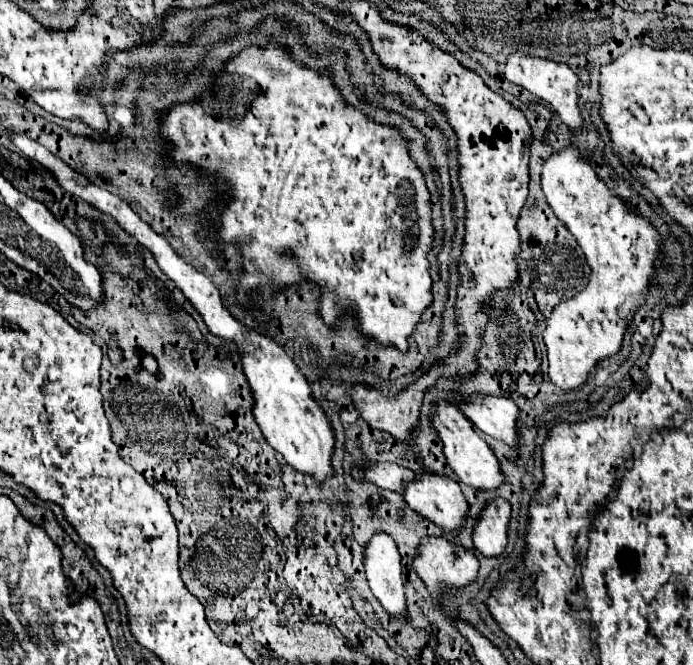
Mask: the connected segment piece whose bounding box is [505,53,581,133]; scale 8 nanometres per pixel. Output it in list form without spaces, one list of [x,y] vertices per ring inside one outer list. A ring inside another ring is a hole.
[[[513,53],[513,55],[509,55],[507,65],[505,65],[505,77],[513,85],[521,85],[529,93],[533,93],[539,99],[543,99],[545,103],[549,103],[559,113],[563,123],[573,129],[573,133],[581,127],[581,111],[579,111],[579,105],[577,105],[577,83],[579,83],[579,77],[567,65]]]

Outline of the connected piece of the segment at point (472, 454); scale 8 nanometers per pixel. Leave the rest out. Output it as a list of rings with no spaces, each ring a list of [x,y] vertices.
[[[439,401],[435,407],[435,413],[431,415],[429,421],[431,429],[439,435],[441,443],[443,443],[443,453],[447,457],[449,467],[457,473],[457,477],[477,489],[495,489],[501,485],[501,469],[497,463],[497,457],[493,455],[493,451],[489,449],[489,445],[475,433],[473,423],[453,405],[447,401]]]

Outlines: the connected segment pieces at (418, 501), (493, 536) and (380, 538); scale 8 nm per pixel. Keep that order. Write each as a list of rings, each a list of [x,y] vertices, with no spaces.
[[[435,473],[415,475],[413,481],[405,483],[403,495],[413,511],[445,531],[457,531],[465,523],[467,501],[457,481],[449,477]]]
[[[497,497],[495,501],[489,501],[477,525],[473,527],[473,545],[485,555],[493,557],[503,553],[507,545],[507,523],[511,515],[511,505],[507,499]]]
[[[377,531],[365,545],[365,575],[373,595],[385,607],[385,611],[397,619],[405,619],[405,591],[401,573],[401,555],[395,541]]]

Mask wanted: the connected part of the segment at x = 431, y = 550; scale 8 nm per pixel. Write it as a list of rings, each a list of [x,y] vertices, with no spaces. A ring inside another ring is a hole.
[[[425,537],[419,547],[417,547],[417,555],[413,557],[413,571],[425,581],[425,585],[429,587],[433,599],[441,599],[441,585],[455,585],[455,587],[463,587],[467,583],[471,583],[477,575],[479,569],[479,561],[477,557],[461,547],[455,545],[453,541],[445,539],[445,537]]]

